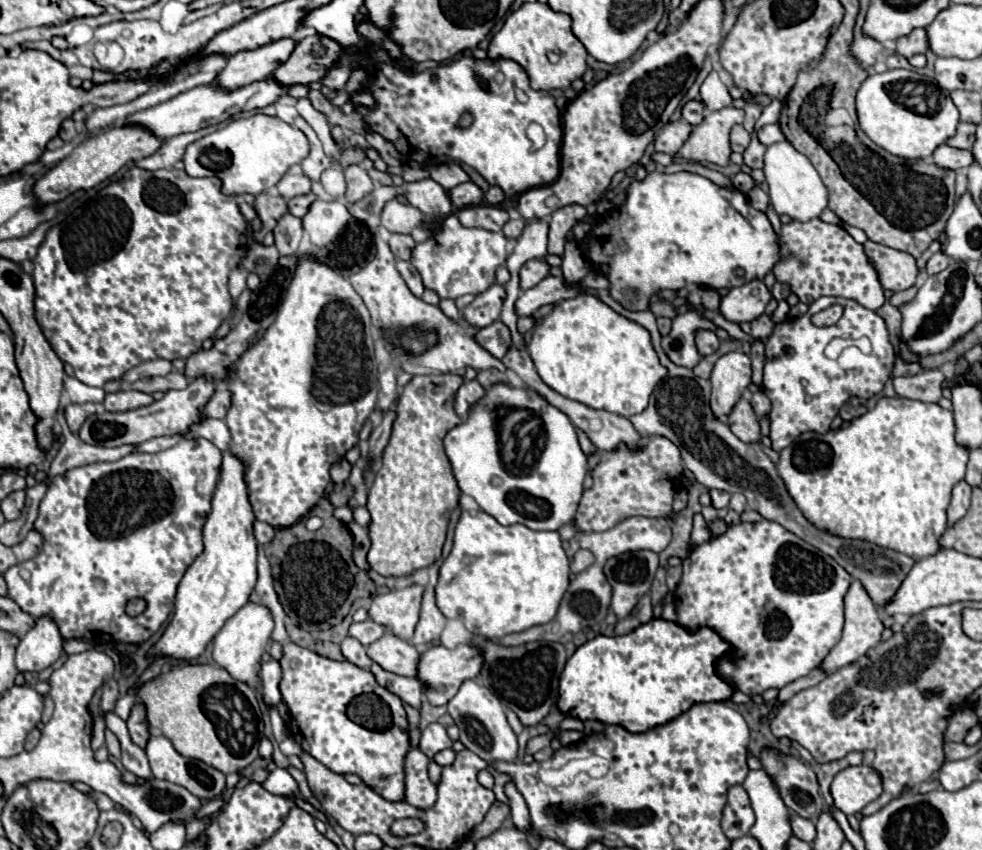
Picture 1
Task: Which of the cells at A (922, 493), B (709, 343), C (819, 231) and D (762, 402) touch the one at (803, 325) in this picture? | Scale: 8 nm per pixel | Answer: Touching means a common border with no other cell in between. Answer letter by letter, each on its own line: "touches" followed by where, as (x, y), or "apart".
A: touches (804, 432)
B: apart
C: touches (845, 298)
D: touches (768, 399)

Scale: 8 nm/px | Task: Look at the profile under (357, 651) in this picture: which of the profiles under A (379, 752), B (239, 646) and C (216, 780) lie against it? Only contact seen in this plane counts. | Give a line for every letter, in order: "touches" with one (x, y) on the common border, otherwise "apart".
A: touches (355, 665)
B: apart
C: apart

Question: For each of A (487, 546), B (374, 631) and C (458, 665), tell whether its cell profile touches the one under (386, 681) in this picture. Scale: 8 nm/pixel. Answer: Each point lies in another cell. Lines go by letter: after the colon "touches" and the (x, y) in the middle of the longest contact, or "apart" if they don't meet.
A: apart
B: apart
C: touches (421, 685)

